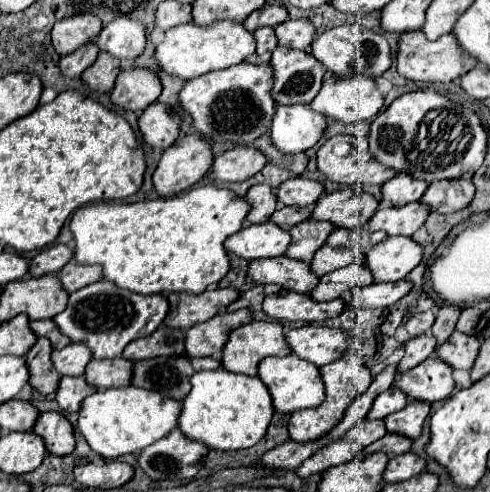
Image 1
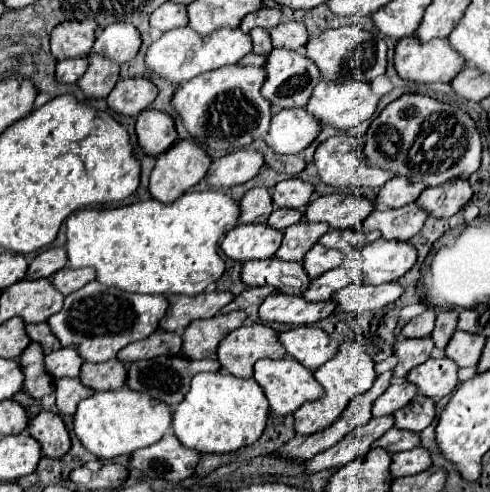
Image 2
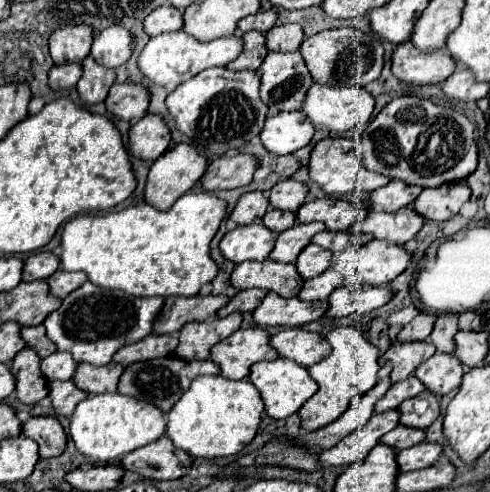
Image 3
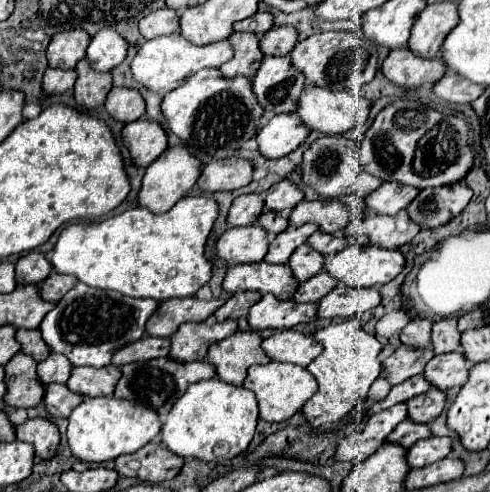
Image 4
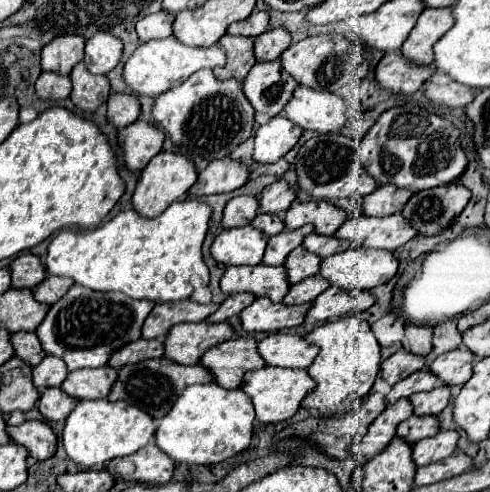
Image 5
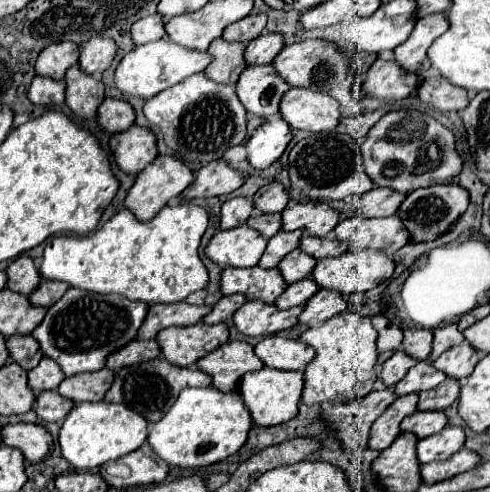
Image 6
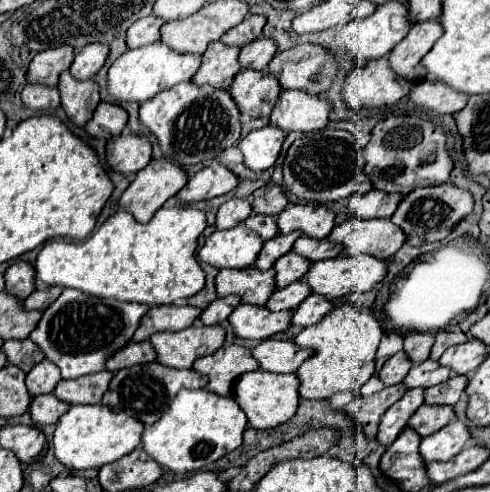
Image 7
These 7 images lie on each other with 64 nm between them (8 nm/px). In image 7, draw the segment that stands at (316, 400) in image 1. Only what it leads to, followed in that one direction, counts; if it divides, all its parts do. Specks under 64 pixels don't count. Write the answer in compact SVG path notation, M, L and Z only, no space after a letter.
M264 370L246 372L234 384L234 400L244 410L250 428L268 430L288 422L294 416L298 408L298 398L300 398L298 386L300 386L300 380L296 374L270 374Z

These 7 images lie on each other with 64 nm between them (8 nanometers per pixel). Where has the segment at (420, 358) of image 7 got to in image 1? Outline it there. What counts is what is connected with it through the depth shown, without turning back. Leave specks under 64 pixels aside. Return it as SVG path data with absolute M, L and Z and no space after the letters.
M428 310L428 312L422 312L418 316L412 316L408 322L406 322L406 330L410 336L420 336L424 332L428 332L434 324L434 314Z

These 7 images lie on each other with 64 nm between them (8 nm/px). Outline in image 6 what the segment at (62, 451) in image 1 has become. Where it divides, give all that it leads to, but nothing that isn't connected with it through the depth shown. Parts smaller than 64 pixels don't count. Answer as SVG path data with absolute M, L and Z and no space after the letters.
M8 424L2 428L2 444L18 448L28 462L40 462L52 444L52 436L40 424Z

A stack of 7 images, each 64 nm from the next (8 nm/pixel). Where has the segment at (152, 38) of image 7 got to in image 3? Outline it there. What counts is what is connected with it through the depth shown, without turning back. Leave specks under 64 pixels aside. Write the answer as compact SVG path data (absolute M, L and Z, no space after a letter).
M164 4L160 8L156 8L152 14L146 16L144 20L144 32L152 38L164 32L174 32L182 28L182 12L172 8L170 4Z

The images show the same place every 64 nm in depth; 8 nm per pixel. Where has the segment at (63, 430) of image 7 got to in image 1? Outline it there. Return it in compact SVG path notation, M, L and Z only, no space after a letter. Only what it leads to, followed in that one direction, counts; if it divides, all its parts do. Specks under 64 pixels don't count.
M136 386L98 390L82 402L78 412L78 430L86 438L88 446L106 460L114 460L124 454L136 454L176 428L180 402L162 398L164 396L158 392L148 392Z

